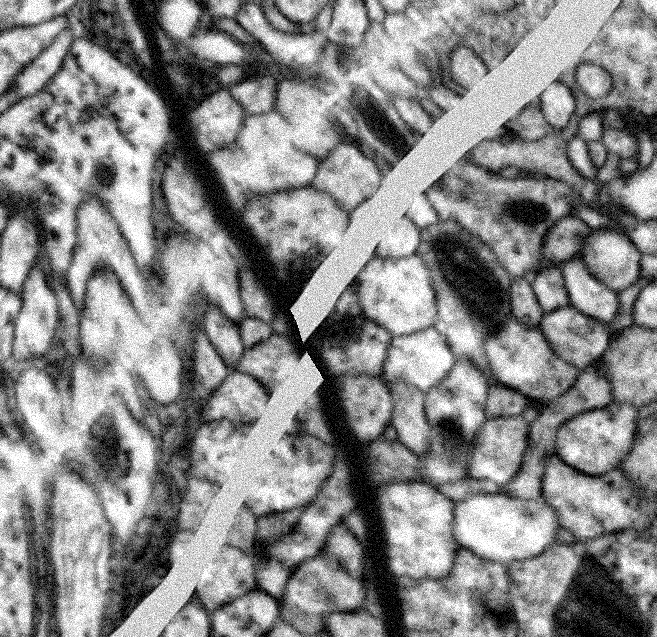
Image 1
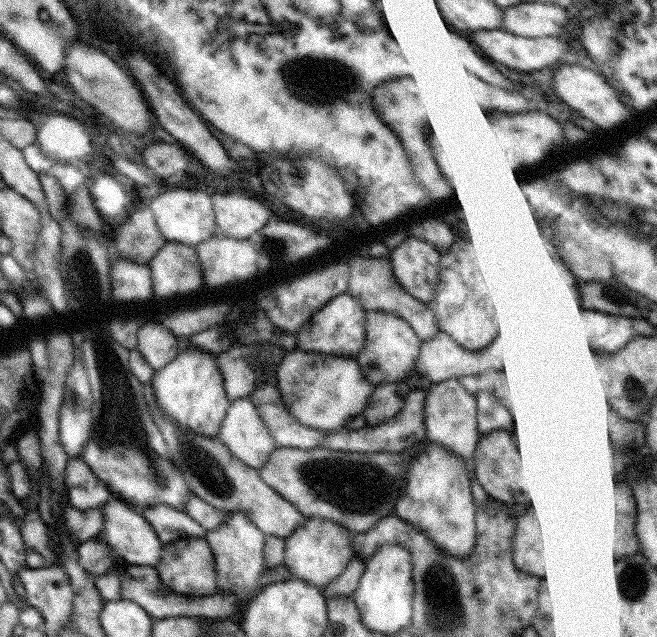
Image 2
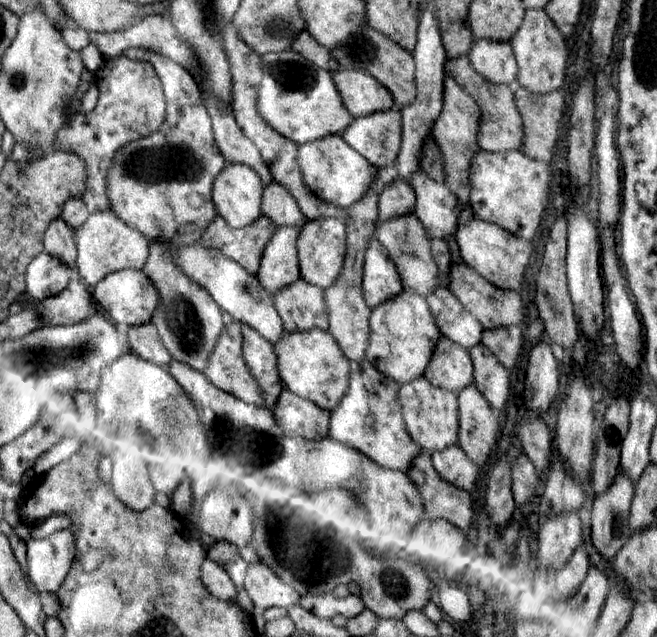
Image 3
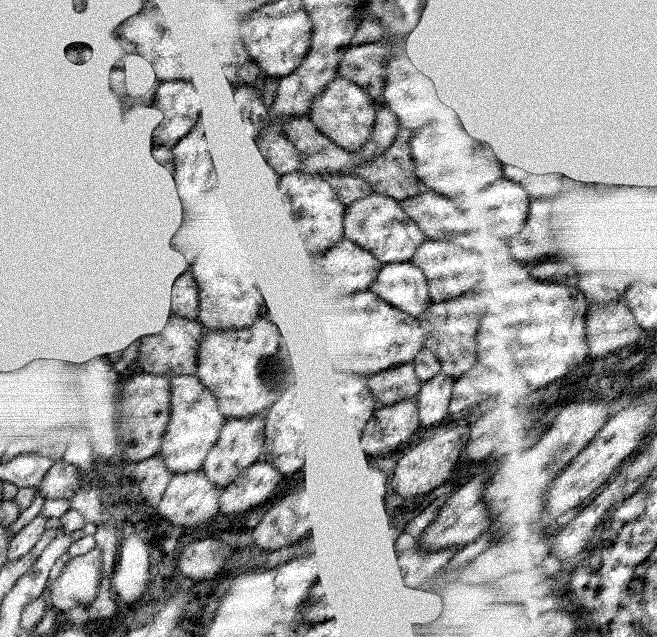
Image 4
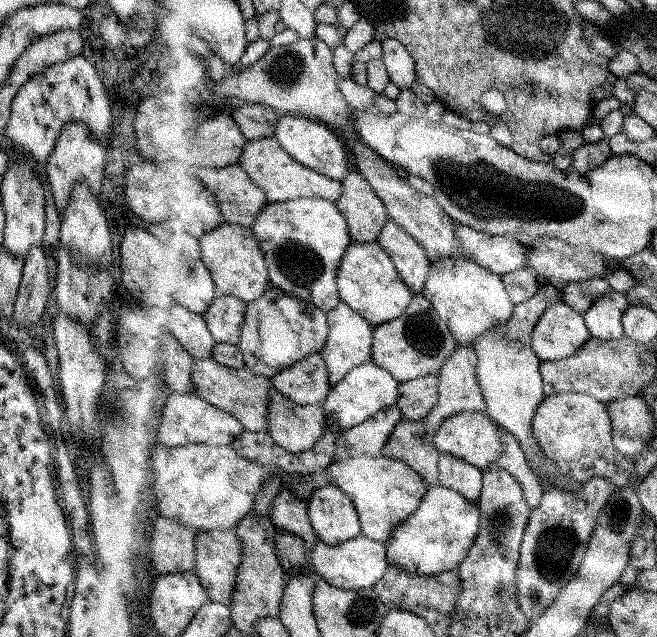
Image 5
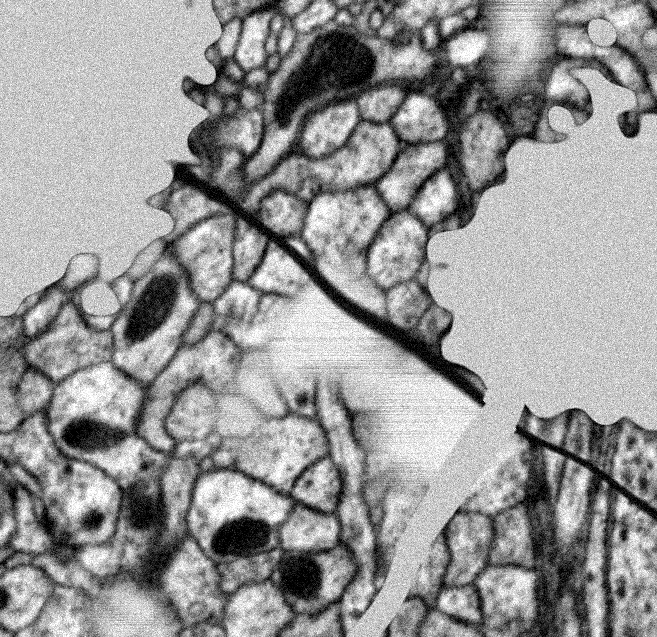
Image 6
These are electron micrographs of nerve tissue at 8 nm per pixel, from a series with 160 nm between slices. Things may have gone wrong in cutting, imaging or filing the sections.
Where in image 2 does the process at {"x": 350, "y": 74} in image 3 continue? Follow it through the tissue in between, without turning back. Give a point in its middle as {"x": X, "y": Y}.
{"x": 499, "y": 463}

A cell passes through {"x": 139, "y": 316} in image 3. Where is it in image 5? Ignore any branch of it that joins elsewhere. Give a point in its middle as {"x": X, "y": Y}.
{"x": 560, "y": 331}

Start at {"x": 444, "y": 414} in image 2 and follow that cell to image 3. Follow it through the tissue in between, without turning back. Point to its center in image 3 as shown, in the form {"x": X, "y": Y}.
{"x": 378, "y": 137}

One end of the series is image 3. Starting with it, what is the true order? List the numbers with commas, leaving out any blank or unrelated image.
3, 6, 5, 4, 1, 2

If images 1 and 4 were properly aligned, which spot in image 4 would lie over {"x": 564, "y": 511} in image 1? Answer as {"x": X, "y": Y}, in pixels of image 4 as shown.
{"x": 350, "y": 17}

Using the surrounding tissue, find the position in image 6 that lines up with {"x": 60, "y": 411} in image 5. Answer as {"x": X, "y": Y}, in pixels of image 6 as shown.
{"x": 608, "y": 440}

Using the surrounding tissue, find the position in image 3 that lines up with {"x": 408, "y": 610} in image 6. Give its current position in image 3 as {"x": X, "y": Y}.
{"x": 441, "y": 40}

